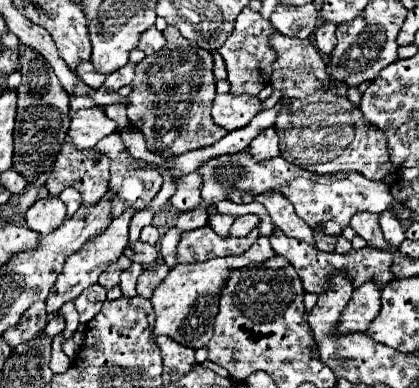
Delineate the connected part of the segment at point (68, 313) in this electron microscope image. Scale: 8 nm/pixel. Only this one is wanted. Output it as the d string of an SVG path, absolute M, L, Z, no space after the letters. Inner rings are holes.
M70 300L64 308L60 308L60 312L62 312L64 320L66 320L64 338L70 338L70 336L76 332L76 328L78 328L78 312L76 312L76 308L74 308L74 300Z

